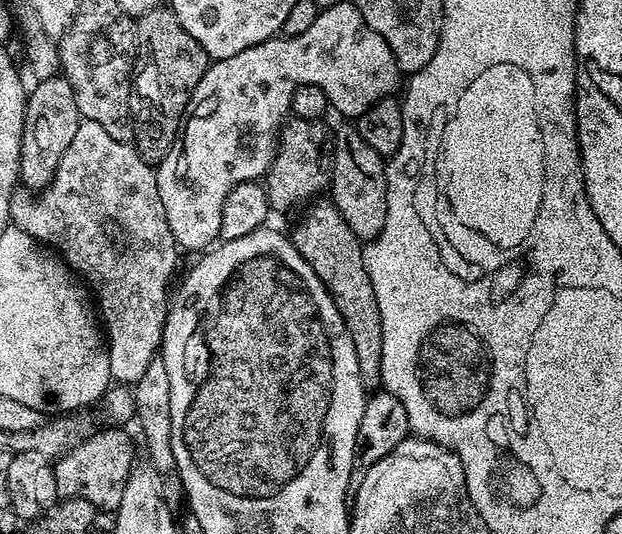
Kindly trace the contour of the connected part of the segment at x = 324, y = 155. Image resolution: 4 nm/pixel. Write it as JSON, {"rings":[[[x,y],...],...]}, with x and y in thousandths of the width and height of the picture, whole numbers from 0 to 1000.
{"rings":[[[465,223],[452,238],[447,249],[444,292],[437,300],[437,311],[431,316],[428,331],[428,358],[431,361],[431,386],[439,399],[463,397],[468,390],[481,391],[497,378],[510,373],[514,360],[529,350],[534,335],[534,279],[531,275],[531,247],[519,240],[514,225]]]}

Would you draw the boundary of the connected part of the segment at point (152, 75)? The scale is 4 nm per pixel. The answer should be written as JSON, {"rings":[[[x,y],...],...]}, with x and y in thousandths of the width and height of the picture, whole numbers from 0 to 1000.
{"rings":[[[268,11],[241,19],[219,37],[219,79],[222,103],[212,144],[212,262],[215,275],[235,301],[251,311],[264,298],[289,249],[289,228],[302,204],[305,184],[331,139],[338,107],[318,86],[305,64],[286,41],[286,34]]]}

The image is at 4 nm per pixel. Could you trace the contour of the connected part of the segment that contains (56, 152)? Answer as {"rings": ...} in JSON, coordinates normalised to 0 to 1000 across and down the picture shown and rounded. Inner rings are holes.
{"rings":[[[101,139],[58,150],[53,159],[43,174],[45,189],[39,208],[32,339],[47,354],[69,356],[87,333],[93,303],[100,303],[100,288],[106,288],[113,266],[119,266],[119,251],[125,251],[132,219],[125,206],[125,191],[119,187],[119,169]]]}

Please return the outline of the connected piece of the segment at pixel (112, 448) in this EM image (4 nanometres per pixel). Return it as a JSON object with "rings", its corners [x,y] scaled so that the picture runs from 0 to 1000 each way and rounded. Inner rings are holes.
{"rings":[[[180,798],[186,801],[167,801],[162,809],[150,807],[135,818],[127,831],[122,831],[111,846],[88,863],[90,880],[90,918],[98,931],[132,933],[145,940],[162,961],[185,961],[186,951],[196,940],[196,918],[209,895],[215,871],[220,867],[219,839],[212,833],[212,824],[198,809],[198,800]]]}

